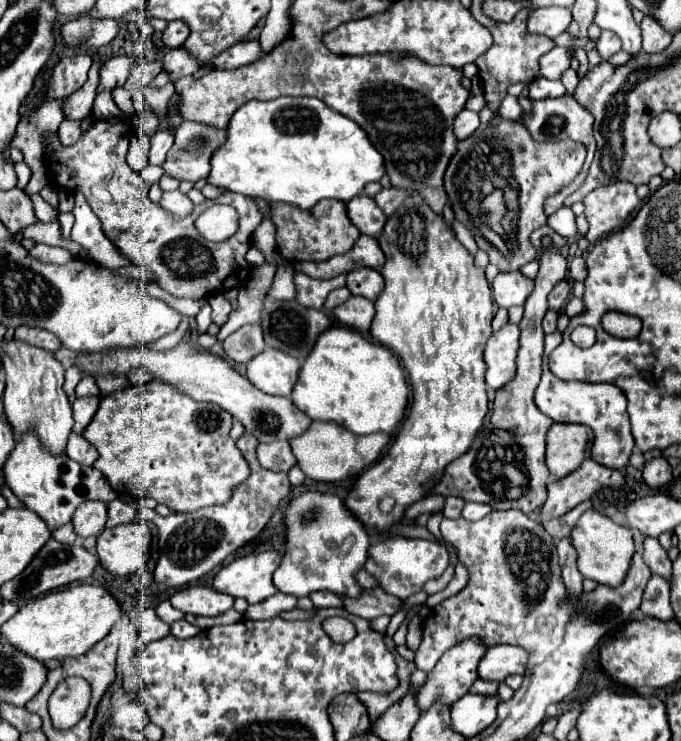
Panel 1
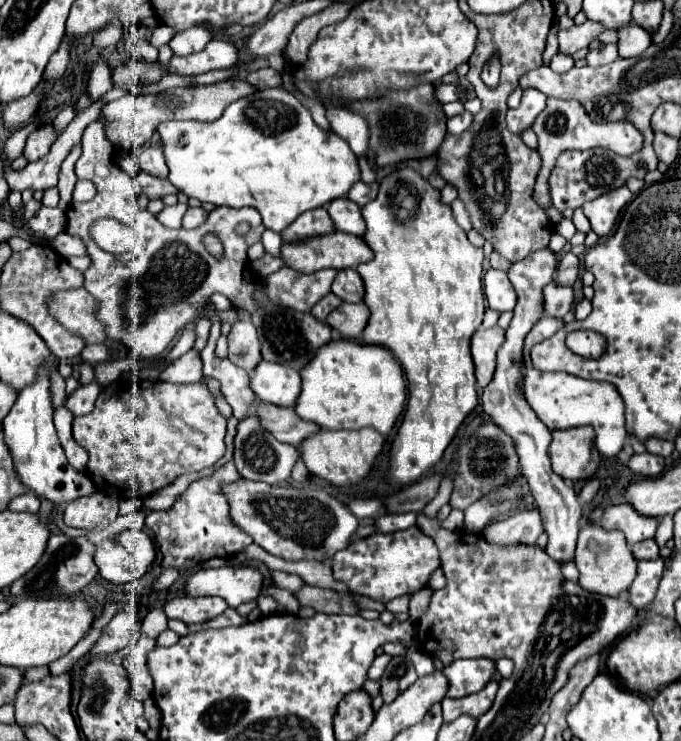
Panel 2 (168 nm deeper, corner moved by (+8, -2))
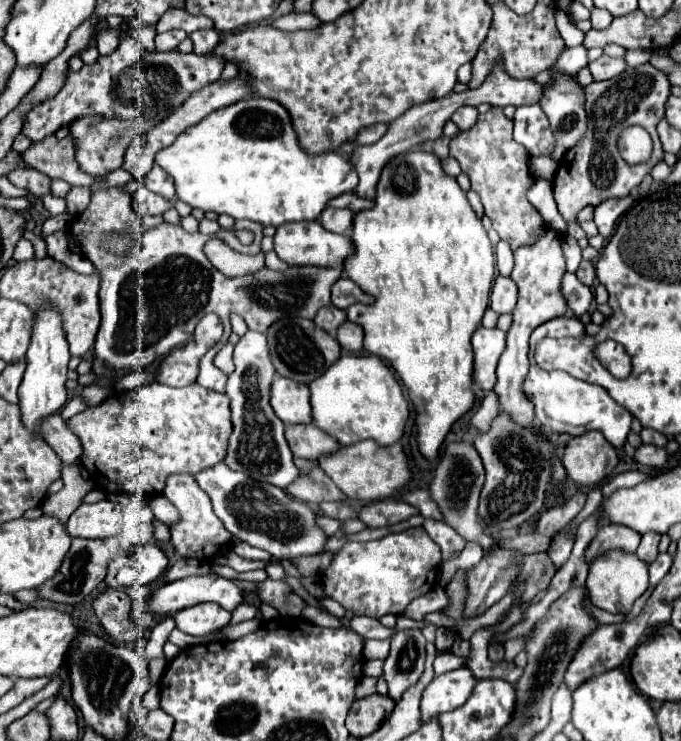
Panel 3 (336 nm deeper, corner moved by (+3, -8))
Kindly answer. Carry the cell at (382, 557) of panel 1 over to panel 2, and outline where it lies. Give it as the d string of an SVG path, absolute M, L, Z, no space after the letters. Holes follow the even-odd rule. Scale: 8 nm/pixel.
M417 526L391 534L375 532L363 540L351 542L345 550L339 550L331 560L335 580L347 584L353 594L361 594L383 604L397 596L415 594L425 588L435 568L439 568L437 546L433 538L425 536Z

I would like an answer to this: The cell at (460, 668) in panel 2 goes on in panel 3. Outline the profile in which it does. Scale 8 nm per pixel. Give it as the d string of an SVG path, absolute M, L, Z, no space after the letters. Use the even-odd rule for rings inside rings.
M458 668L436 676L422 696L422 722L434 714L442 714L460 708L470 698L478 680L468 668Z

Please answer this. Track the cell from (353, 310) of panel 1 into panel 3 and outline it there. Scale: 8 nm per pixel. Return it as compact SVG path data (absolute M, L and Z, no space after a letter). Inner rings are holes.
M346 320L340 328L338 328L338 342L344 350L348 352L360 352L362 350L362 340L364 340L364 332L358 324Z

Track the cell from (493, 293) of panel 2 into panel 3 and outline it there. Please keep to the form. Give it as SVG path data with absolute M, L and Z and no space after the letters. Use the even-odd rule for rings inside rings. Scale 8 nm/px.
M496 276L492 292L490 292L490 308L498 314L508 314L514 310L516 300L518 300L518 288L514 280Z

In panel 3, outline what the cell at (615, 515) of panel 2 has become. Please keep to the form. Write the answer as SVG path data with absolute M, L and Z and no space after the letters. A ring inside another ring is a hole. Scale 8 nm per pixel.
M604 524L596 538L590 542L588 550L586 550L586 560L590 562L592 558L614 550L614 548L622 548L624 552L636 552L638 544L640 544L640 534L634 532L632 528L620 526L620 524Z

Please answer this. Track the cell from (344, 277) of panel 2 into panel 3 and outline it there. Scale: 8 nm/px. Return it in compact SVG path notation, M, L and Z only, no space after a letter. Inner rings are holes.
M340 278L332 288L332 304L346 310L356 302L372 302L372 298L364 294L360 286L354 284L350 278Z

